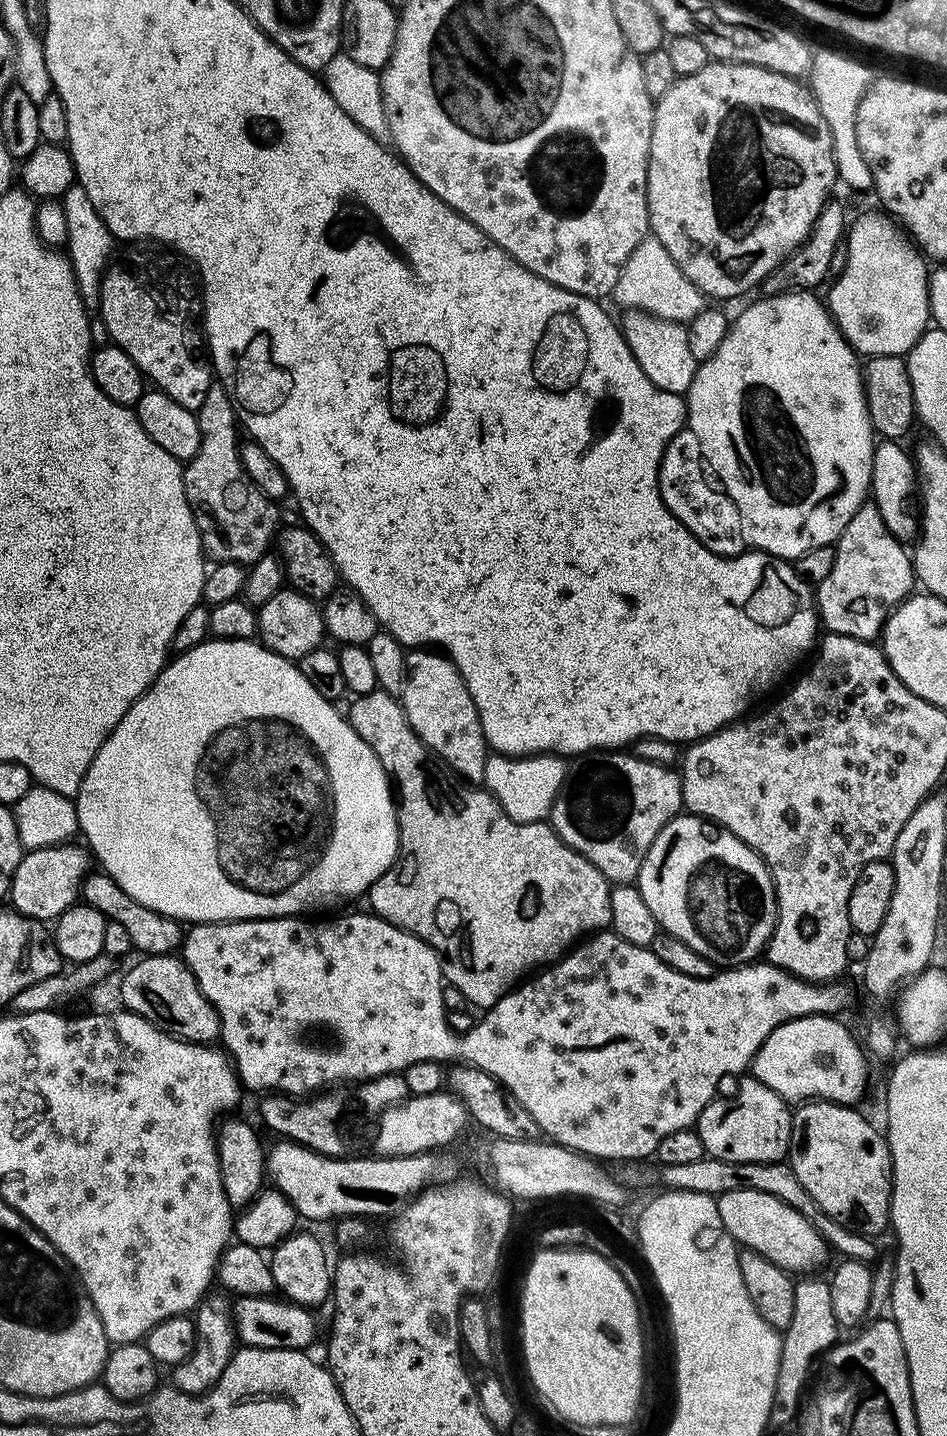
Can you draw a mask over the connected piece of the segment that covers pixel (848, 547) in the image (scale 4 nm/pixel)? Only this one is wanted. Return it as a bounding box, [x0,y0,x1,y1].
[814,502,917,642]

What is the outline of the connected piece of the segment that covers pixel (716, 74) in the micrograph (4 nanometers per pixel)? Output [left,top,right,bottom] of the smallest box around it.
[646,62,837,302]

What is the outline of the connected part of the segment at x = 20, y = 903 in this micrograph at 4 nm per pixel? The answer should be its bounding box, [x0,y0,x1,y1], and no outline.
[10,842,90,922]

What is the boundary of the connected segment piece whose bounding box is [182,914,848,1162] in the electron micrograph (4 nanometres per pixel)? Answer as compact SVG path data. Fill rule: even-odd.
M340 914L337 920L316 920L312 918L297 918L295 916L275 916L273 920L222 920L214 924L198 924L193 923L191 927L183 933L182 945L182 959L186 967L192 971L194 978L198 982L198 986L202 990L202 994L212 1005L220 1019L220 1039L219 1043L222 1045L223 1051L230 1057L235 1069L236 1075L243 1087L248 1088L255 1094L268 1094L275 1090L280 1094L287 1094L293 1098L304 1098L309 1094L315 1093L317 1090L324 1090L327 1084L352 1084L363 1082L366 1080L373 1080L379 1076L385 1076L391 1072L403 1074L407 1068L414 1066L414 1062L426 1062L427 1060L439 1060L441 1062L467 1062L473 1068L481 1068L486 1070L494 1077L499 1084L504 1085L509 1097L517 1100L530 1114L530 1118L534 1118L534 1122L538 1122L541 1133L549 1141L561 1144L563 1148L571 1148L573 1152L580 1152L583 1156L591 1156L600 1162L608 1162L604 1160L620 1160L619 1162L644 1162L649 1158L655 1157L656 1147L658 1142L662 1142L662 1138L666 1138L666 1134L674 1134L674 1130L686 1130L695 1125L697 1118L702 1114L702 1110L706 1110L706 1106L711 1100L717 1099L720 1088L720 1083L723 1082L727 1076L739 1077L740 1071L747 1069L752 1063L752 1059L758 1054L758 1050L766 1042L766 1038L770 1038L770 1034L774 1034L774 1030L778 1030L778 1026L782 1026L791 1020L797 1020L803 1016L818 1016L821 1014L840 1014L844 1008L844 999L848 996L848 988L844 982L829 982L826 984L811 984L809 980L799 980L796 976L791 976L786 970L776 968L773 964L767 962L753 962L750 964L741 964L739 968L726 968L717 971L715 976L710 978L690 978L690 974L678 974L678 970L670 970L670 966L666 966L666 962L662 962L662 958L658 958L658 954L654 954L651 948L643 948L642 946L634 946L630 942L626 942L620 936L616 935L611 930L601 930L595 934L589 935L583 942L577 943L567 954L559 957L551 966L545 967L543 970L537 971L531 978L525 979L523 983L507 992L504 997L497 1002L493 1008L487 1009L483 1013L484 1016L475 1026L469 1027L468 1031L463 1034L454 1032L450 1025L448 1025L448 1012L444 1007L444 989L446 981L443 972L440 971L440 956L434 949L429 946L424 940L419 940L414 934L402 931L398 926L394 926L390 922L386 922L380 916L375 914L363 916L362 914L354 914L353 916L347 914Z

